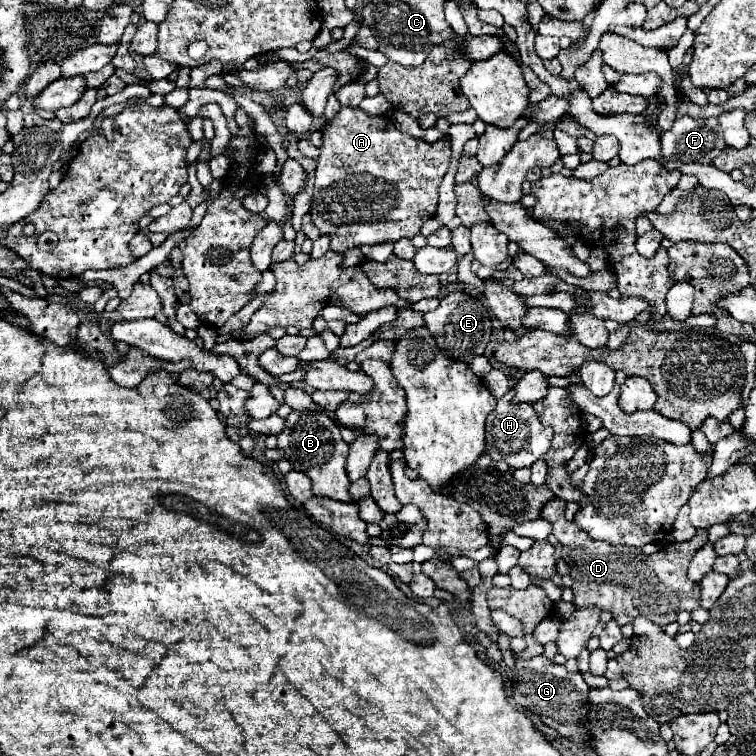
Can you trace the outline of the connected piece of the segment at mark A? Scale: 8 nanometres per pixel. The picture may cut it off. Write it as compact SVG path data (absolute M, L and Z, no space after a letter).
M341 108L339 114L325 122L321 128L323 134L323 146L321 146L321 156L317 160L317 170L315 170L315 190L313 190L313 200L311 200L311 220L313 224L319 228L321 236L329 236L331 240L331 250L333 252L345 252L351 246L363 246L363 244L379 244L379 242L397 242L399 238L413 238L415 234L419 234L419 228L423 226L423 222L431 216L435 216L437 210L437 200L439 200L439 184L449 168L449 158L451 158L451 140L449 136L445 136L443 140L435 142L435 144L427 144L423 140L417 140L413 136L407 136L403 132L399 132L395 128L395 124L391 124L389 116L369 116L365 114L361 108Z

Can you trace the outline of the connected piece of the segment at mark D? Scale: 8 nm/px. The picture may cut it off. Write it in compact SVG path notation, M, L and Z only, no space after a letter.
M553 498L545 508L543 508L543 518L547 518L553 526L553 536L561 542L561 558L571 564L571 576L575 578L573 584L573 604L577 608L599 608L603 612L611 612L613 618L623 626L633 622L637 616L645 616L649 618L653 624L665 628L667 624L677 620L677 614L681 610L693 610L699 606L699 586L691 584L691 580L687 578L687 564L691 560L691 556L703 546L707 544L707 530L697 530L697 534L683 542L683 544L669 544L665 548L661 548L655 554L643 554L639 548L611 548L611 544L603 544L599 540L591 540L585 532L579 532L575 528L573 522L565 520L565 500Z

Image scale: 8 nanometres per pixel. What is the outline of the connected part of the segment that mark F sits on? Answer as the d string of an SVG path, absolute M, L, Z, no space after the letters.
M677 120L671 130L661 134L661 158L683 164L711 164L725 150L719 120Z

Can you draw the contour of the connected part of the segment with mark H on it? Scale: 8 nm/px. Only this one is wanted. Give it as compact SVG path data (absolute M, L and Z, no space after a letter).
M505 394L501 400L497 400L495 410L487 416L487 426L485 426L487 454L495 462L505 460L511 468L525 468L525 466L531 466L535 460L539 460L551 446L551 438L553 438L551 428L545 428L541 424L533 406L511 404L511 394Z

